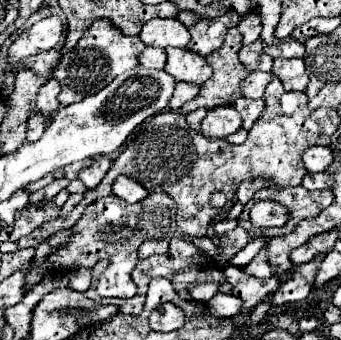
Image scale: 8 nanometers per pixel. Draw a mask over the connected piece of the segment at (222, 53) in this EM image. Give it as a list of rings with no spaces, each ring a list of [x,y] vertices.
[[[231,28],[227,32],[225,44],[207,56],[207,62],[213,66],[213,76],[203,84],[201,92],[181,106],[183,114],[189,114],[197,108],[215,108],[221,104],[235,104],[237,98],[241,98],[239,82],[243,80],[249,71],[239,62],[239,50],[241,50],[241,34],[237,28]]]

